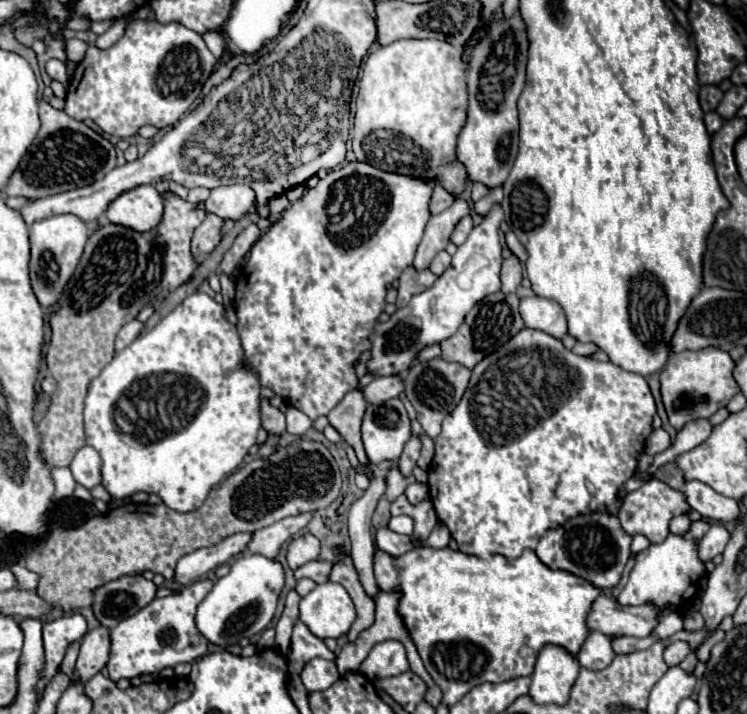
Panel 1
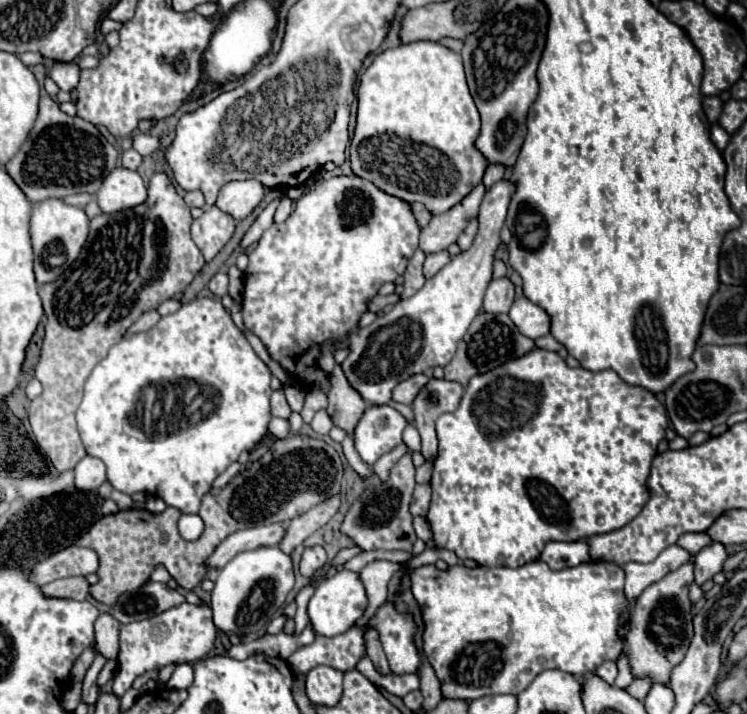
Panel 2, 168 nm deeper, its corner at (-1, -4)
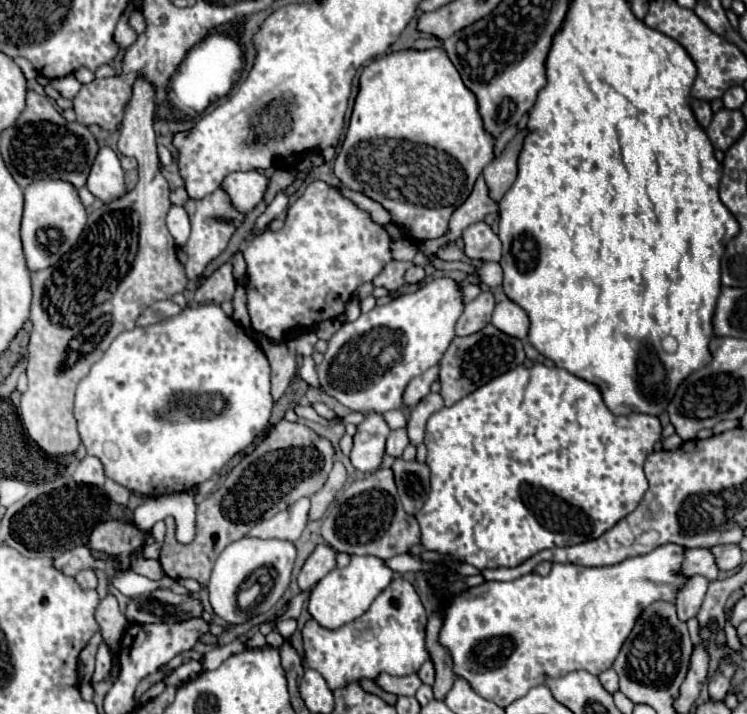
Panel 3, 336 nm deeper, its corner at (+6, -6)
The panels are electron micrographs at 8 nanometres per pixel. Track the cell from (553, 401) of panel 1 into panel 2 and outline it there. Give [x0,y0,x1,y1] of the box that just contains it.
[427,348,667,568]

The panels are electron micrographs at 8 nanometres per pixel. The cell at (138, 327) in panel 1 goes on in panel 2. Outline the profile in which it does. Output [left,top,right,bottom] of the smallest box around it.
[125,310,159,338]

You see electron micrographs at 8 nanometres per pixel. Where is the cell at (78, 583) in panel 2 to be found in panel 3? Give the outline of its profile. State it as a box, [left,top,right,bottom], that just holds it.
[76,568,98,590]

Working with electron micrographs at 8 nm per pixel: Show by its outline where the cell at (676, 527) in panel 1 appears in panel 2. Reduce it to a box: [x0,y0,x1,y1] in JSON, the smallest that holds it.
[677,534,711,554]

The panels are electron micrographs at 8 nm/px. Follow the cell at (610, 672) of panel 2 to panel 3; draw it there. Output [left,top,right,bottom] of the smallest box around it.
[598,668,618,694]

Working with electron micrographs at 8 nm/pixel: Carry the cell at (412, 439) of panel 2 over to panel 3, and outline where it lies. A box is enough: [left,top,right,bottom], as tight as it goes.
[382,410,406,430]

